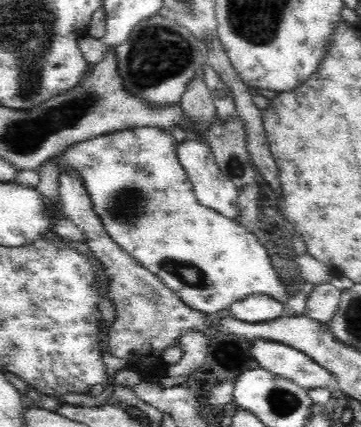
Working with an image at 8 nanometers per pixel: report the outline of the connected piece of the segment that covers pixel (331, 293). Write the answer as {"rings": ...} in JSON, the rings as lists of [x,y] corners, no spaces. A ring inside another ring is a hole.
{"rings":[[[331,283],[316,285],[306,299],[306,316],[316,322],[329,324],[338,308],[342,290]]]}

